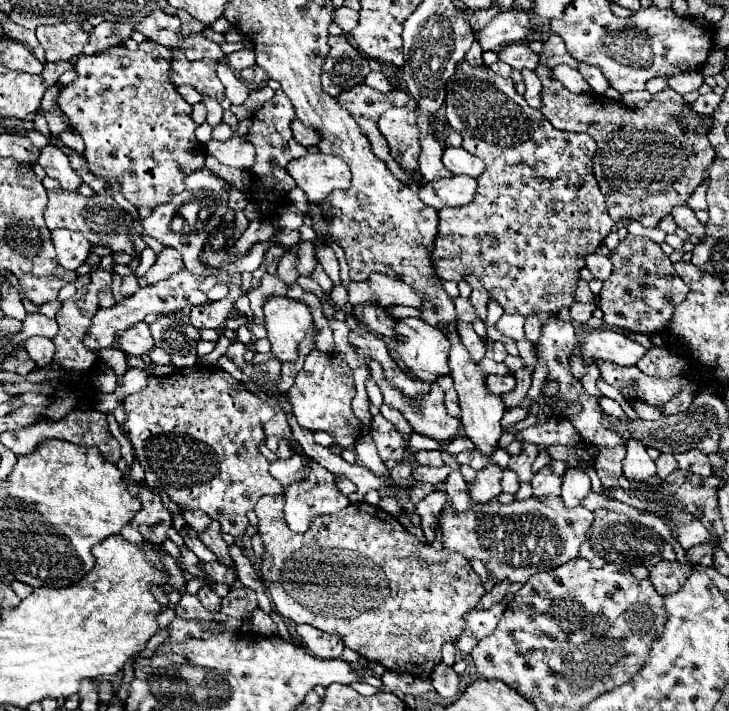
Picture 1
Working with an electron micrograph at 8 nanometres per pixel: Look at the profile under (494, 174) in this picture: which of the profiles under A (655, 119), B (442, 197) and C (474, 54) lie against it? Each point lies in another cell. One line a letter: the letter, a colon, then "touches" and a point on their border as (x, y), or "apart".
A: touches (578, 132)
B: touches (467, 203)
C: touches (472, 64)

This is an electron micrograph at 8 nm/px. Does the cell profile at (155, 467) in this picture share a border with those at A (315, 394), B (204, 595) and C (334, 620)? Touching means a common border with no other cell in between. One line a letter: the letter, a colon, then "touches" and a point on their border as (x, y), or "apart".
A: apart
B: apart
C: touches (266, 494)

